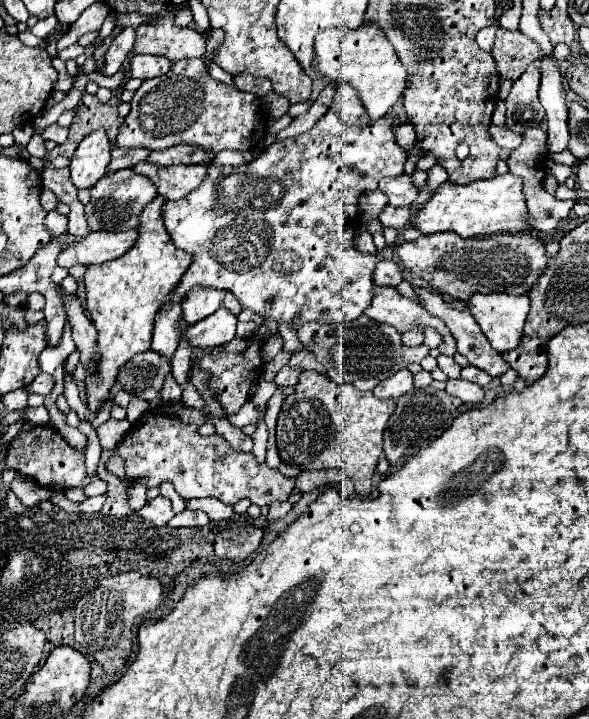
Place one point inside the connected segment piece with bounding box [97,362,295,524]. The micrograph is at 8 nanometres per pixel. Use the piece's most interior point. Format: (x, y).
(164, 446)

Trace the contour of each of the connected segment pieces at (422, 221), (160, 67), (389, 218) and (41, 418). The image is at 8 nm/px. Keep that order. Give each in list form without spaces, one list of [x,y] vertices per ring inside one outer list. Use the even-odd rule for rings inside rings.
[[[513,174],[495,176],[489,180],[475,180],[467,186],[443,182],[437,192],[425,202],[425,206],[413,218],[413,226],[423,234],[455,232],[461,238],[493,236],[503,232],[521,232],[527,224],[527,204],[521,192],[521,180]]]
[[[133,56],[131,60],[131,76],[133,78],[141,78],[141,80],[149,80],[149,78],[157,78],[163,76],[171,70],[173,62],[169,62],[165,56]]]
[[[387,204],[387,206],[381,210],[381,214],[379,214],[379,222],[381,222],[383,226],[391,226],[391,228],[395,228],[395,230],[401,230],[401,228],[409,226],[409,222],[411,222],[411,210],[409,210],[409,206],[395,208],[395,206],[389,206],[389,204]]]
[[[39,406],[39,408],[27,408],[25,414],[23,414],[23,420],[25,422],[33,422],[33,424],[49,424],[49,412],[45,406]]]

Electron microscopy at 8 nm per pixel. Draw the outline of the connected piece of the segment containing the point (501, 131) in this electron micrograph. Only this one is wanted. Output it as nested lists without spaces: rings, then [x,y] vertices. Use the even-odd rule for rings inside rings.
[[[489,126],[489,132],[491,132],[491,138],[495,140],[495,144],[499,148],[507,148],[507,150],[513,150],[517,144],[521,144],[521,136],[515,134],[515,132],[509,132],[507,128],[497,128],[497,126]]]

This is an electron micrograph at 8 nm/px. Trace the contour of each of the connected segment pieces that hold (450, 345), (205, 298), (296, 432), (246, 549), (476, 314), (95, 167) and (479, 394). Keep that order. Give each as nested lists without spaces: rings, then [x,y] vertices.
[[[375,286],[373,288],[373,302],[365,310],[365,316],[369,316],[375,322],[395,326],[399,332],[413,330],[413,328],[417,330],[423,326],[435,326],[443,336],[443,343],[438,347],[440,353],[445,356],[453,356],[457,352],[455,338],[451,336],[449,328],[435,316],[429,316],[419,304],[401,296],[391,286]]]
[[[191,288],[191,292],[187,292],[187,296],[183,298],[181,308],[189,324],[195,324],[211,316],[219,308],[227,308],[235,316],[241,312],[241,304],[239,300],[235,300],[233,292],[217,290],[217,288]]]
[[[305,370],[299,374],[295,392],[283,400],[277,418],[279,456],[283,462],[301,470],[339,468],[355,482],[357,494],[369,496],[371,476],[383,452],[385,424],[393,410],[393,400],[379,400],[371,392],[359,392],[313,370]]]
[[[231,522],[215,538],[215,554],[219,558],[229,558],[233,562],[245,560],[253,550],[259,548],[263,538],[263,528],[255,528],[247,522]]]
[[[473,294],[467,304],[481,332],[497,352],[517,348],[529,312],[529,298],[525,294]]]
[[[103,130],[91,132],[71,158],[71,178],[75,188],[93,188],[105,174],[111,162],[111,144]]]
[[[463,378],[459,380],[447,380],[447,388],[445,388],[451,396],[457,396],[461,398],[465,404],[479,404],[483,400],[483,388],[473,384],[473,382],[467,382]]]

